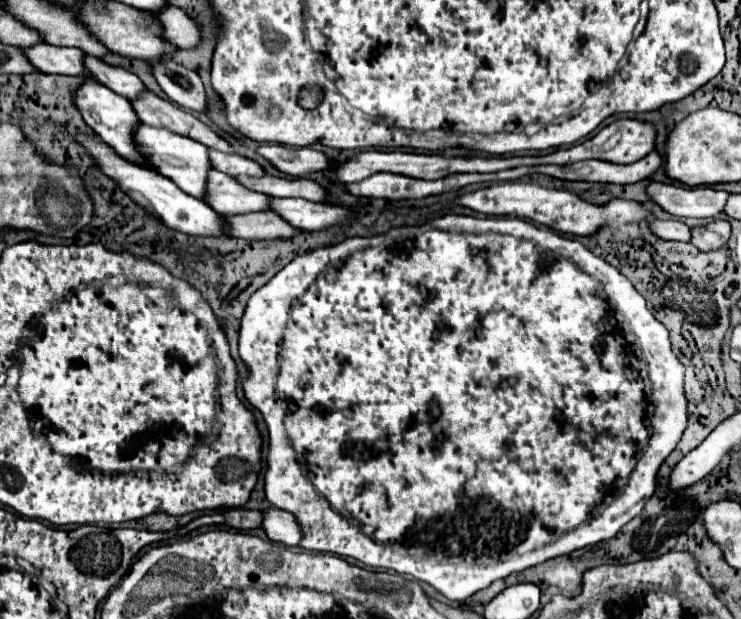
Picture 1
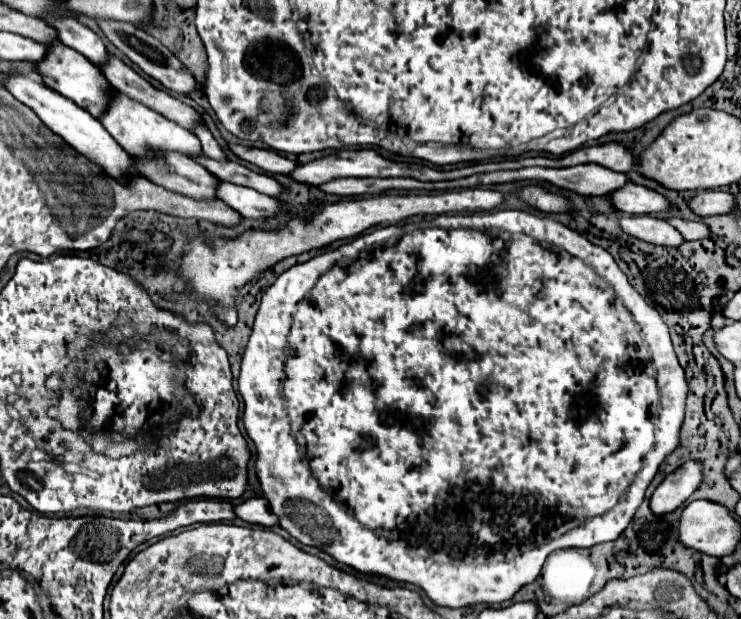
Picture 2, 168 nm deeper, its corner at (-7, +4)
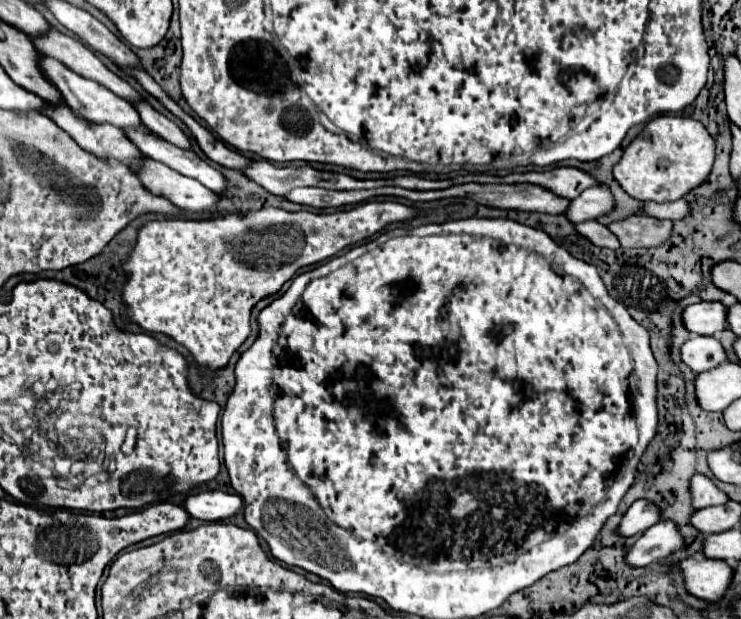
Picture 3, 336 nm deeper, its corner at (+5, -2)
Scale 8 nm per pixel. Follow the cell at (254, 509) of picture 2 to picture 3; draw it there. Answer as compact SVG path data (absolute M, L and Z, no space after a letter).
M220 490L214 492L198 492L184 500L184 510L192 518L208 520L208 522L222 522L224 518L234 516L242 508L242 500L236 494L226 494Z

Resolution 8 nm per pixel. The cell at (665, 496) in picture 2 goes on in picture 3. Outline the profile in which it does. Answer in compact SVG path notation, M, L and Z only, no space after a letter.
M638 500L622 516L622 522L618 524L616 532L618 532L618 536L628 538L628 536L634 536L634 534L640 534L640 532L648 530L658 520L660 520L660 510L652 502Z

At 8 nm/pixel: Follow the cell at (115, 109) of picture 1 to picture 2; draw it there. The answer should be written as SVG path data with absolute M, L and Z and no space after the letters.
M50 42L52 50L44 58L44 62L38 64L38 72L44 78L44 84L48 88L54 88L62 96L76 102L80 108L86 108L94 118L100 118L108 110L108 102L114 98L116 90L106 80L106 76L100 72L96 64L92 64L88 58L84 58L80 52L66 48L62 42Z

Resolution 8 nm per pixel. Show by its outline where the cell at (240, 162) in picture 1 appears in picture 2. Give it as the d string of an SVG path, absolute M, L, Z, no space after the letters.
M196 128L194 134L200 138L200 142L202 142L202 152L204 152L208 158L212 158L212 160L228 160L226 154L224 154L224 150L222 150L220 144L214 140L214 136L210 134L208 128Z

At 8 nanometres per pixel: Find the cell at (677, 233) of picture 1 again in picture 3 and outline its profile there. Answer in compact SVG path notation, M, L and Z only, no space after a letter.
M588 220L588 222L574 224L574 230L576 230L580 236L584 236L588 242L592 242L594 246L598 246L598 248L610 248L610 250L620 248L618 238L616 238L606 226L602 226L602 224L596 222L596 220Z

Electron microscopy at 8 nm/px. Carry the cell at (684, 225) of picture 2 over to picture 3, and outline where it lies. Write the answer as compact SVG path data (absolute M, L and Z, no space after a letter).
M628 216L608 224L608 230L616 234L622 248L656 248L668 240L672 222L648 216Z

